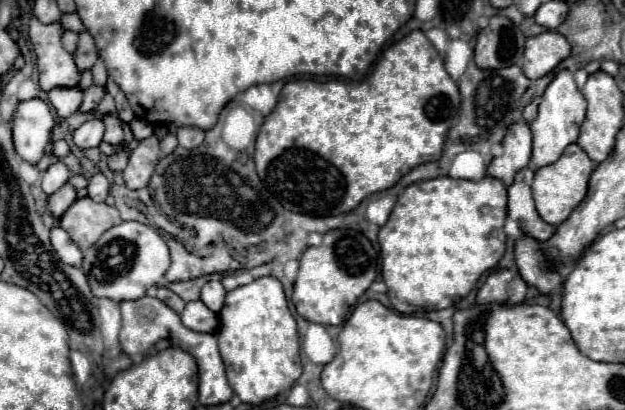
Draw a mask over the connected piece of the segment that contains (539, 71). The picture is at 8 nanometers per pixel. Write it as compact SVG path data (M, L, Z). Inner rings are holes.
M545 31L537 37L529 37L525 43L523 73L529 79L541 79L569 55L571 55L571 45L563 35L555 31Z

